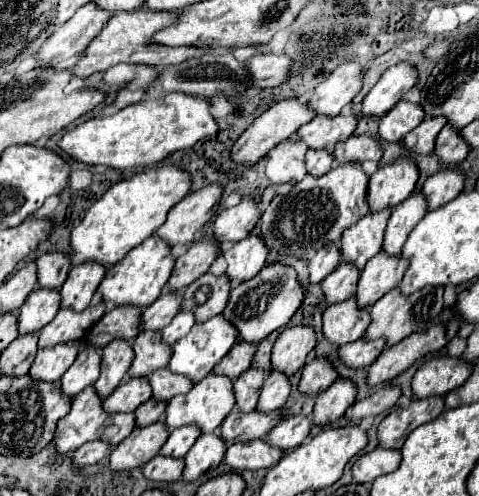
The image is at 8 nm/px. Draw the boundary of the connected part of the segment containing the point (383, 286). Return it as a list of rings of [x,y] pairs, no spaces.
[[[383,249],[365,265],[361,271],[359,287],[357,287],[357,301],[359,307],[367,307],[381,299],[387,291],[401,283],[409,263],[401,255],[391,257]]]

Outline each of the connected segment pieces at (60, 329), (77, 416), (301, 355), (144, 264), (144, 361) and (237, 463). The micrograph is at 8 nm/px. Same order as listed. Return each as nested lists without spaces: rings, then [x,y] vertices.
[[[103,301],[89,305],[85,311],[61,309],[57,317],[39,331],[39,349],[87,337],[91,327],[105,315],[105,309],[107,305]]]
[[[89,385],[87,389],[83,389],[79,395],[73,397],[71,411],[63,419],[59,419],[57,433],[55,433],[55,445],[57,445],[57,451],[59,453],[73,453],[75,449],[79,449],[87,441],[103,439],[103,441],[111,443],[111,449],[113,449],[133,429],[135,429],[135,415],[133,413],[107,413],[103,409],[103,399],[97,395],[95,387]]]
[[[295,325],[295,327],[283,329],[273,345],[273,353],[271,353],[273,369],[283,371],[285,375],[291,377],[297,369],[305,365],[305,359],[309,351],[313,351],[315,343],[317,343],[317,337],[313,327]]]
[[[151,235],[149,239],[145,239],[143,245],[135,247],[135,251],[131,251],[131,255],[123,259],[123,263],[117,263],[107,271],[97,291],[103,295],[103,301],[107,301],[109,305],[147,307],[161,295],[163,285],[169,281],[173,267],[175,267],[175,257],[171,255],[171,245],[157,235]]]
[[[141,331],[133,343],[135,361],[129,369],[131,377],[149,377],[155,369],[167,367],[171,347],[163,343],[161,331]]]
[[[261,437],[261,439],[231,445],[227,449],[225,463],[235,471],[263,469],[263,467],[273,467],[283,455],[285,455],[285,449],[273,447]]]

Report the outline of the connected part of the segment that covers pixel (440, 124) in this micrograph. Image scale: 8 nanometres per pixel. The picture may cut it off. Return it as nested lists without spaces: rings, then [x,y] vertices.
[[[425,117],[423,123],[419,123],[411,133],[407,133],[407,137],[403,139],[405,149],[409,153],[421,153],[421,155],[429,155],[435,147],[435,139],[439,135],[439,131],[445,127],[447,117]]]

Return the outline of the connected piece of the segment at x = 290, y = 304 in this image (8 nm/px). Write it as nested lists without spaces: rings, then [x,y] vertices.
[[[269,263],[255,277],[231,289],[231,297],[223,311],[223,317],[231,319],[235,327],[239,327],[241,339],[249,343],[259,343],[275,329],[285,327],[289,319],[295,315],[295,311],[301,307],[303,299],[305,287],[297,281],[297,271],[283,263]]]

